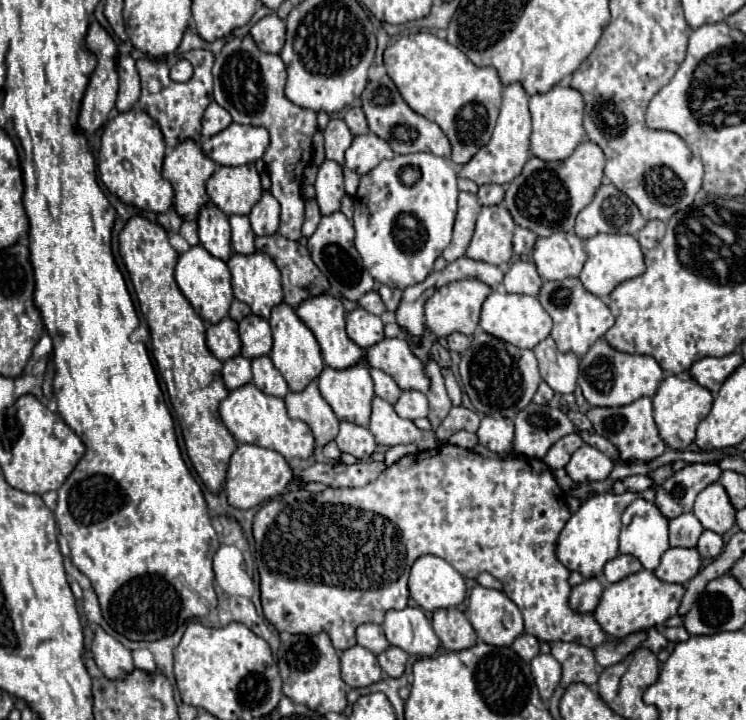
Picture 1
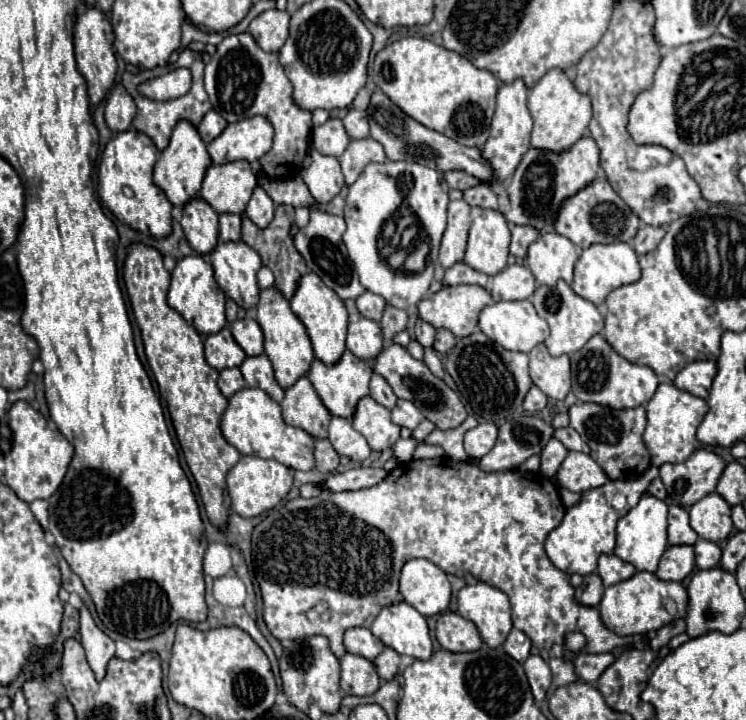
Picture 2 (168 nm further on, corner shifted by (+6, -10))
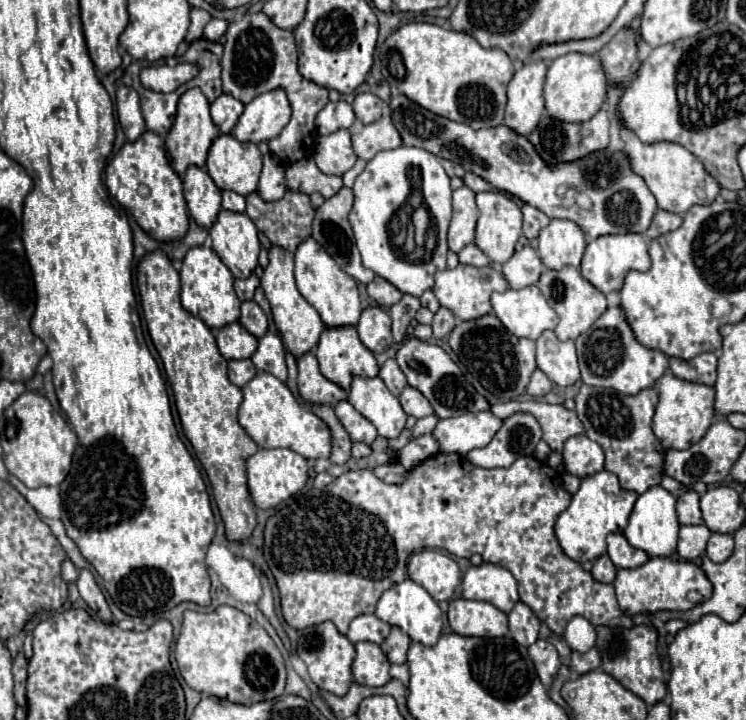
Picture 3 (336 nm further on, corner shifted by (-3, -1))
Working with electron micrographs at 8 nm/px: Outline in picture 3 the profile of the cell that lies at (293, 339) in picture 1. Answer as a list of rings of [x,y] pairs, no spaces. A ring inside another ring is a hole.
[[[276,245],[268,251],[268,257],[270,257],[270,263],[264,269],[260,285],[264,289],[264,295],[266,295],[268,303],[270,303],[272,319],[276,323],[276,329],[278,329],[280,337],[282,337],[284,351],[292,353],[298,359],[298,357],[310,353],[318,345],[324,323],[318,315],[318,311],[296,289],[296,283],[294,283],[294,257],[286,249],[276,247]]]

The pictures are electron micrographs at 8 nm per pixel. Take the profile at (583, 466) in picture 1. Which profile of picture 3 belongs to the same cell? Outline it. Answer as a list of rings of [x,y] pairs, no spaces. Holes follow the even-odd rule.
[[[586,435],[570,437],[564,443],[564,465],[570,475],[576,475],[580,479],[586,479],[594,473],[604,471],[604,453],[602,447],[594,441],[590,441]]]

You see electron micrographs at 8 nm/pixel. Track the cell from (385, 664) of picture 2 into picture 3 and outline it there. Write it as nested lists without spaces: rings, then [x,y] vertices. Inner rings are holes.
[[[394,627],[380,647],[386,653],[390,663],[406,663],[406,655],[408,655],[410,643],[412,643],[410,637],[404,631],[400,631],[398,627]]]

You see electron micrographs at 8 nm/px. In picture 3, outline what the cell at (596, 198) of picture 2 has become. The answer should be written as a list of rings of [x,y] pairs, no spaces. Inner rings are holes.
[[[400,93],[390,97],[388,107],[404,145],[426,149],[436,157],[462,165],[466,171],[486,179],[498,191],[544,211],[550,219],[574,221],[590,239],[608,233],[644,233],[652,221],[656,199],[642,177],[632,173],[622,151],[612,153],[602,149],[574,163],[548,167],[526,137],[516,135],[504,125],[474,131],[466,123],[456,123],[426,111]]]

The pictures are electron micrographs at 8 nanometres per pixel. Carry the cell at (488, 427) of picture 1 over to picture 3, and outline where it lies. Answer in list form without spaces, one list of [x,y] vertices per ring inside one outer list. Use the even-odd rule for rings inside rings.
[[[490,411],[466,413],[462,417],[450,417],[438,421],[432,435],[440,443],[442,453],[466,455],[472,449],[486,447],[498,433],[502,421]]]

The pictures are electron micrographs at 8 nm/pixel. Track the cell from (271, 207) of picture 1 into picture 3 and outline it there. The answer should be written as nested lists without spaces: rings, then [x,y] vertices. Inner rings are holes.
[[[266,155],[264,157],[264,167],[260,173],[260,183],[258,183],[258,195],[264,201],[280,201],[286,193],[286,185],[284,185],[284,163],[274,157],[274,155]]]

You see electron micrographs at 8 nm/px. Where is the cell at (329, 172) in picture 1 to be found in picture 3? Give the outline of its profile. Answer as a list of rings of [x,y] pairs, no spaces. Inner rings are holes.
[[[340,129],[332,135],[320,137],[314,149],[314,161],[324,175],[342,177],[356,161],[356,155],[350,145],[350,131]]]

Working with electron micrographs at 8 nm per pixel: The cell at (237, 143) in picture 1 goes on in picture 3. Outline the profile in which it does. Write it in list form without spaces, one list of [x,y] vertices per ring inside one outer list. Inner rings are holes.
[[[282,89],[262,93],[244,107],[238,123],[232,129],[232,135],[238,141],[262,143],[278,137],[290,121],[290,103]]]

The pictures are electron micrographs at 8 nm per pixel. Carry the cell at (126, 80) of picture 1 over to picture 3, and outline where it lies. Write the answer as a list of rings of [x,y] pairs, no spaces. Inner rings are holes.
[[[120,85],[116,91],[116,111],[118,111],[118,121],[124,129],[124,135],[128,141],[136,141],[144,131],[144,117],[140,111],[140,97],[132,87]]]

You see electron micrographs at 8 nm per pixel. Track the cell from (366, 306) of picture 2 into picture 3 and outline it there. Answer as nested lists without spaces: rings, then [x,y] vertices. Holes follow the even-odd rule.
[[[374,277],[374,281],[368,283],[368,297],[374,299],[380,307],[390,309],[394,303],[402,299],[402,293],[394,285],[390,285],[386,279]]]

